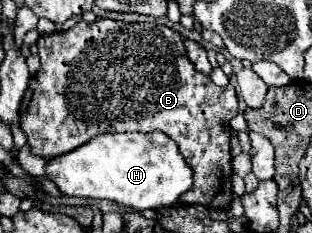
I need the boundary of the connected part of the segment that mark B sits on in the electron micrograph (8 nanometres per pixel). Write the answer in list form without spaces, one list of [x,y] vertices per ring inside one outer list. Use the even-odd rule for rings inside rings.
[[[97,18],[93,24],[79,22],[67,32],[39,36],[37,56],[41,70],[31,78],[21,104],[21,130],[33,154],[51,160],[99,134],[159,130],[175,140],[185,162],[195,172],[191,192],[183,194],[179,202],[203,204],[207,208],[227,208],[231,204],[231,148],[221,122],[229,122],[237,114],[237,94],[231,84],[221,88],[209,76],[195,70],[179,32],[159,24],[129,24]]]

